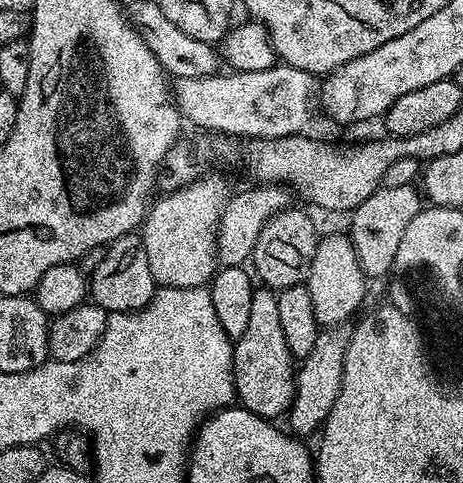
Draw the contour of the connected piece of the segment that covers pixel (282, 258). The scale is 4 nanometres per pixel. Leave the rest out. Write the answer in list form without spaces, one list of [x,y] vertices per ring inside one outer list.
[[[291,206],[277,212],[260,230],[260,238],[256,238],[256,246],[252,257],[253,271],[258,271],[257,279],[271,290],[281,290],[288,286],[305,284],[306,274],[312,266],[312,258],[316,254],[316,246],[320,239],[320,231],[314,220],[297,206]]]

